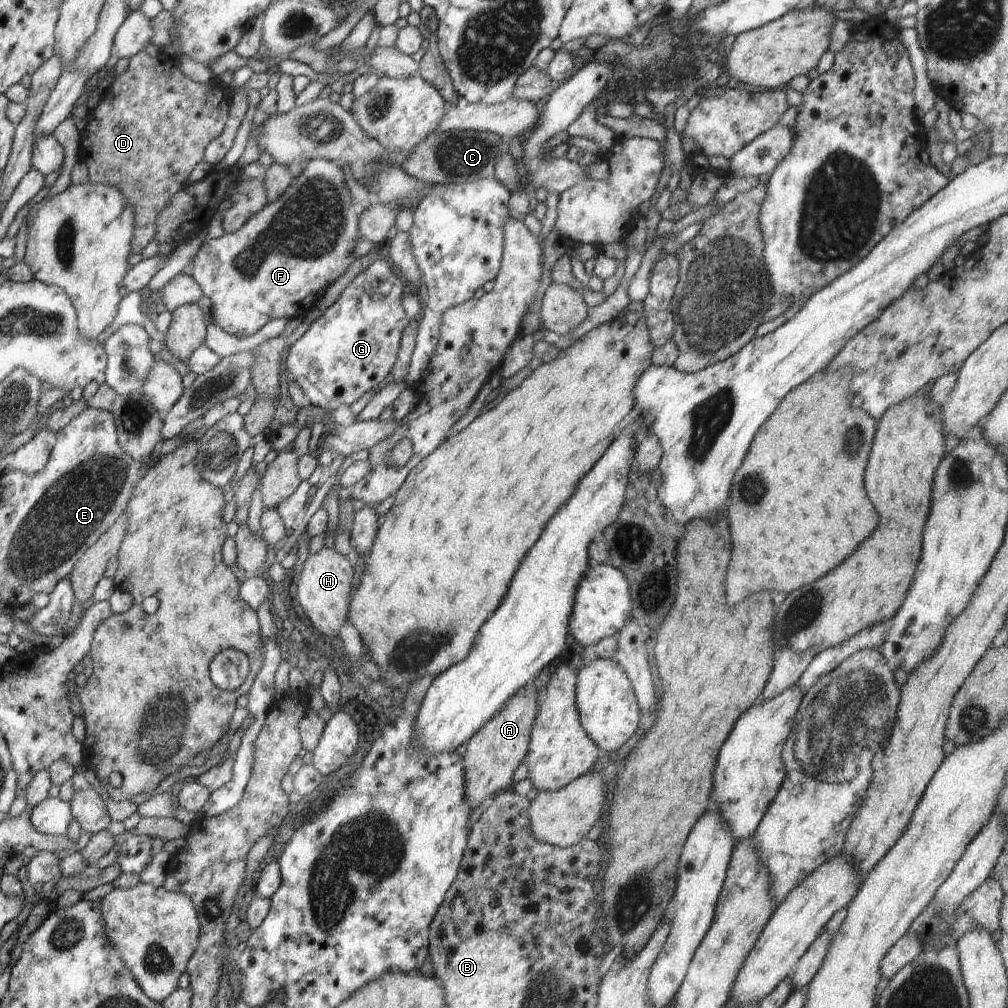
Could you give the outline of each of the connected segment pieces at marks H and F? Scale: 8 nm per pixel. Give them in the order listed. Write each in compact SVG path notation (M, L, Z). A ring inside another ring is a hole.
M327 543L316 554L310 553L298 578L296 590L299 604L305 616L310 619L310 624L313 624L318 632L328 638L338 636L342 625L346 624L351 605L353 576L354 571L350 561L336 551L330 543Z
M310 159L277 201L266 203L236 232L225 232L221 238L206 240L192 260L191 276L210 298L216 326L235 337L249 337L271 320L304 318L357 259L353 252L356 244L362 241L360 236L359 208L346 187L340 164Z

